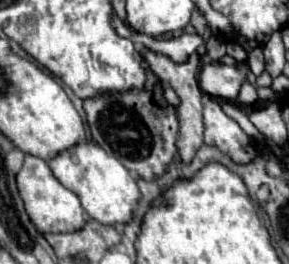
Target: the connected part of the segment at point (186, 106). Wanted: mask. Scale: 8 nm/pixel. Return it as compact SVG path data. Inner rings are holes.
M148 51L146 53L146 63L150 65L150 69L160 77L160 81L164 85L170 85L178 97L180 97L180 107L178 107L178 117L180 117L180 133L178 133L178 151L182 161L190 161L194 157L194 153L198 151L198 147L204 143L204 107L202 107L202 91L198 85L198 71L200 71L200 57L198 53L194 53L186 63L174 63L170 57L166 55L158 55Z

